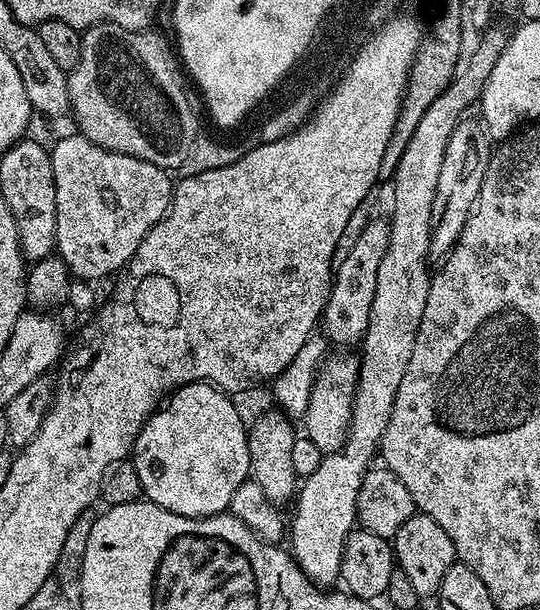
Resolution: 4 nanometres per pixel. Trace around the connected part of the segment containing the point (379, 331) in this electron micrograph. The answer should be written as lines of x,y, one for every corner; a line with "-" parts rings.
501,31
487,34
479,42
471,62
464,61
452,78
447,91
421,116
405,152
397,164
393,179
395,199
391,202
389,248
381,256
381,268
377,268
377,292
373,292
373,308
369,312
369,328
361,343
359,361
359,385
351,409
351,423
347,440
342,448
332,454
324,454
317,472
302,479
294,499
295,515
289,518
290,553
308,578
320,588
330,587
330,582
340,581
341,560
345,552
345,540
357,526
357,496
368,470
381,450
383,433
393,412
393,400
397,400
397,388
409,368
409,356
413,356
413,344
421,328
421,316
425,316
425,304
431,291
432,267
427,267
431,253
431,221
433,220
433,196
437,192
437,176
441,176
441,160
449,144
449,136
459,125
463,114
483,97
483,89
493,72
493,66
507,47
507,38

